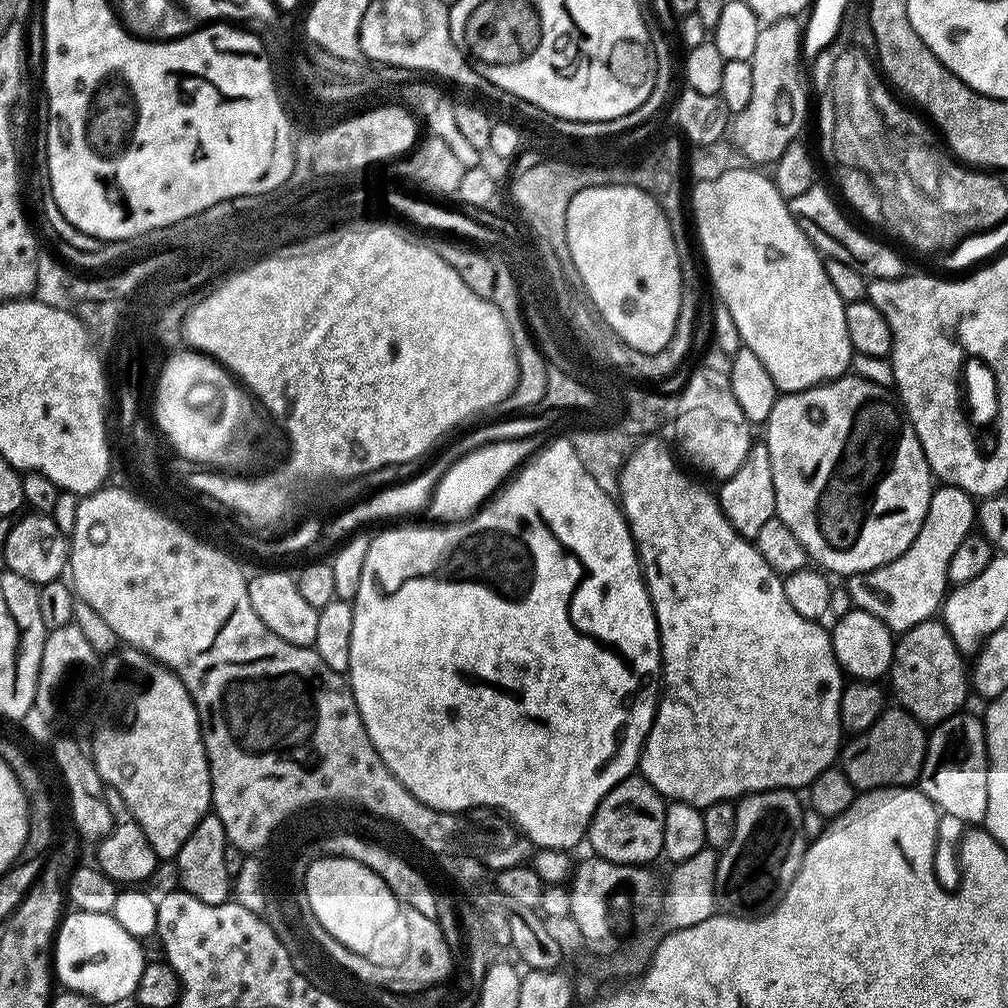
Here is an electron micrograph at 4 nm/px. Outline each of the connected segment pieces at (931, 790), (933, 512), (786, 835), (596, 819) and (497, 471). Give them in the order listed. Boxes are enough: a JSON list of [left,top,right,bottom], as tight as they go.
[[918,710,988,826],[846,484,978,634],[716,788,806,918],[586,774,666,865],[426,432,545,524]]

